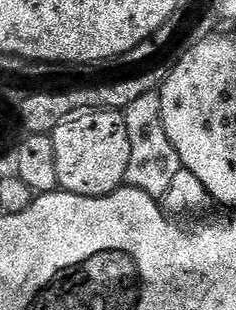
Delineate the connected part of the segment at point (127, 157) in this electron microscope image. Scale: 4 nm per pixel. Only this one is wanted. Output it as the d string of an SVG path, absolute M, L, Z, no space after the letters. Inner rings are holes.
M116 109L85 111L55 127L51 136L55 147L55 171L59 171L59 186L64 192L84 197L106 197L126 184L133 159L133 141L129 138L124 112Z

